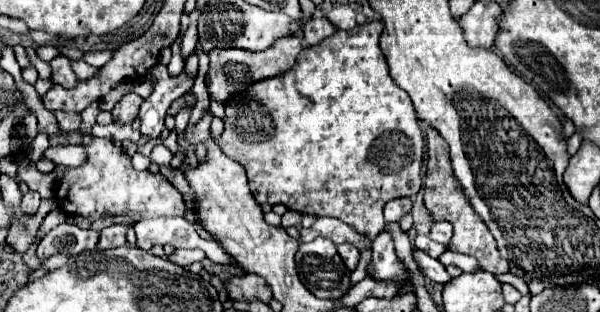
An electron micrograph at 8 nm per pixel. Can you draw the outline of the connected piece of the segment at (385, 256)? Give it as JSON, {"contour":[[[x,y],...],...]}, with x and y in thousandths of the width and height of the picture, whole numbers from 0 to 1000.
{"contour":[[[637,737],[620,776],[620,846],[623,846],[623,878],[620,878],[623,891],[673,904],[673,923],[667,929],[667,942],[673,929],[683,929],[680,872],[677,872],[673,846],[663,833],[663,821],[657,808],[653,756],[643,737]]]}

